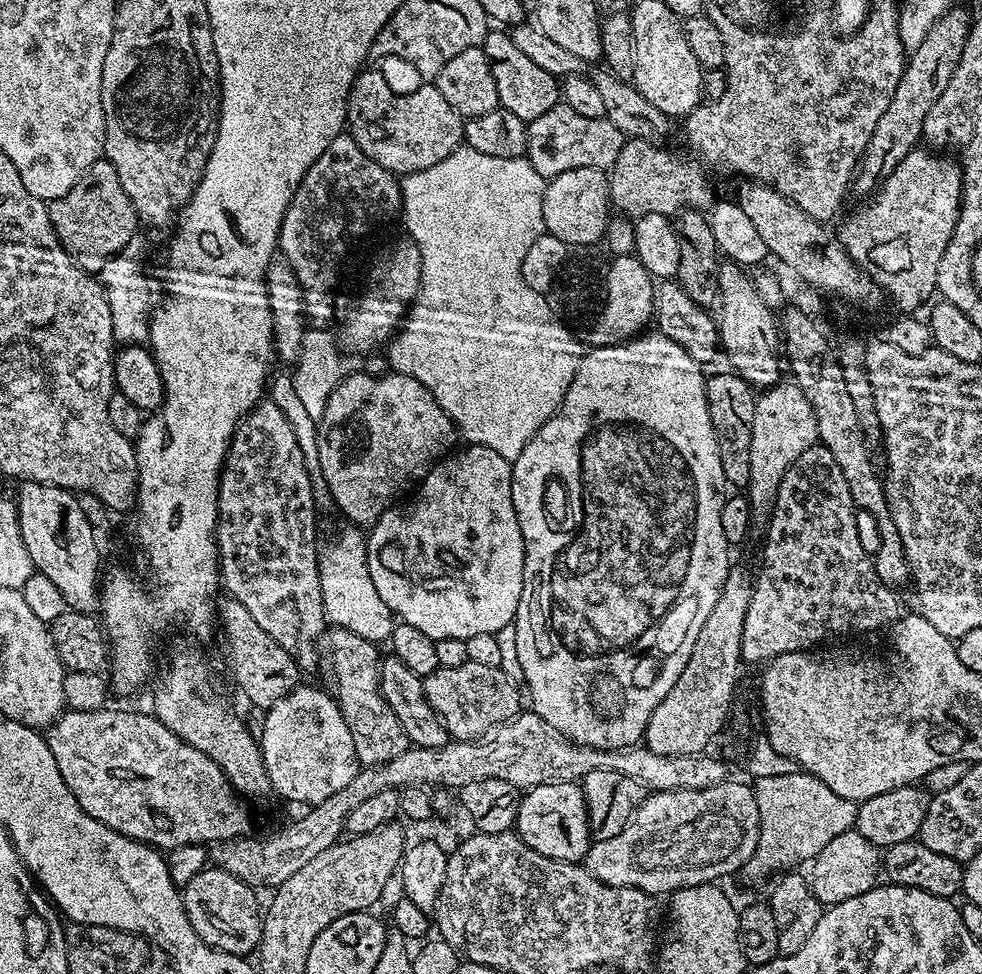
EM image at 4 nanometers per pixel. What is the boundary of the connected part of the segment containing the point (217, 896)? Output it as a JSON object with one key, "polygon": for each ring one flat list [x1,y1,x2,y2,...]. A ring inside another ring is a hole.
{"polygon":[[206,866,190,878,182,889,184,913,204,942,212,948,236,955,253,953,261,940,262,910,258,908,257,891,234,878,228,871]]}

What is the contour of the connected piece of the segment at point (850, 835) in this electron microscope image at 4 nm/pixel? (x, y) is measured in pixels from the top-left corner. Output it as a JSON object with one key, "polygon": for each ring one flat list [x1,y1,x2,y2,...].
{"polygon":[[855,830,843,832,838,834,838,838,833,838,831,842,826,842,826,846,822,846,822,850,810,861,810,868,812,872,809,871,807,877,811,896,818,898,821,904,831,906,846,902,846,898,858,898,858,894,866,894,866,890,877,887,882,876,882,852,870,842,866,842,866,838,862,838,862,834]]}

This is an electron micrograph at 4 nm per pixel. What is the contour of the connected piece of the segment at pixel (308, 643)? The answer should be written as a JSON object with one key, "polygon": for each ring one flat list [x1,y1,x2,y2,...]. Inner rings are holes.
{"polygon":[[265,398,240,421,232,439,228,441,228,453,224,459,224,468,220,472,220,493,218,494,218,518,216,519,216,554,220,557,220,578,222,588,231,599,242,602,246,611,254,617,254,622,294,658,294,662,305,673,312,672,320,664,320,636,326,627,324,603,322,602,322,586,320,585,320,554,318,543,316,544,316,507,318,501,312,493,312,481,308,478,308,471,304,465,302,452,298,450,298,440,294,438,294,432,290,430,290,424,286,422,286,416,282,410,278,410,276,403,270,398]]}

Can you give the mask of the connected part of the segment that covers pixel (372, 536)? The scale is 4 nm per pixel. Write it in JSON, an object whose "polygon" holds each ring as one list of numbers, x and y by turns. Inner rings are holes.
{"polygon":[[468,444,461,452,453,451,443,460,433,464,427,476,415,489,412,498,409,504,401,503,399,506,385,510,367,533,370,582,374,582,374,590,378,590,378,598,386,602,386,606,399,623,409,624,422,630,422,634,426,634,434,641,442,638,469,640,474,638,474,634,490,634,491,636,500,634,507,624,509,627,516,619,518,602,522,598,522,586,524,585,524,539,522,530,518,526,518,514,514,510,512,501,512,464,506,458,502,458,502,454,494,454,494,450,486,446]]}

